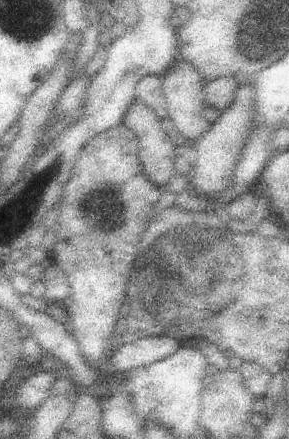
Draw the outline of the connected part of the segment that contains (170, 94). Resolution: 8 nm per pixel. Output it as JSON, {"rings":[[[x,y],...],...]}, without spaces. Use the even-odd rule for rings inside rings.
{"rings":[[[177,55],[175,65],[167,69],[167,73],[161,79],[162,95],[169,115],[169,124],[186,140],[186,143],[194,143],[207,131],[210,126],[205,117],[203,117],[203,83],[201,75],[195,71],[195,67],[188,61]]]}

